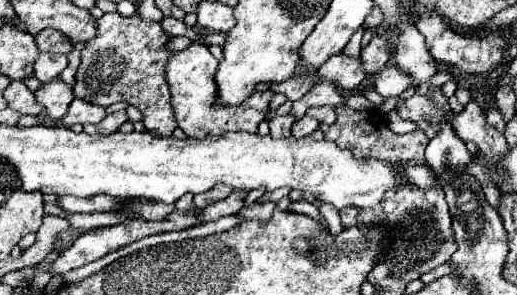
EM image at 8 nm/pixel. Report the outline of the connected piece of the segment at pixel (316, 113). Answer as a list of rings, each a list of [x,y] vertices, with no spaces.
[[[312,107],[306,111],[308,117],[314,117],[318,119],[320,123],[324,125],[332,125],[336,121],[336,113],[334,113],[334,107]]]

